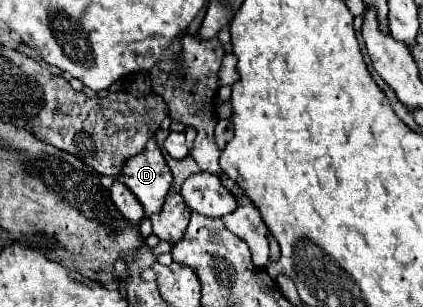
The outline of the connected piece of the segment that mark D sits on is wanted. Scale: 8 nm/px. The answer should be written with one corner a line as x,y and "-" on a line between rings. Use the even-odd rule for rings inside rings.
156,137
148,139
142,153
124,161
120,179
138,197
146,217
160,211
160,205
172,187
172,173
156,145

